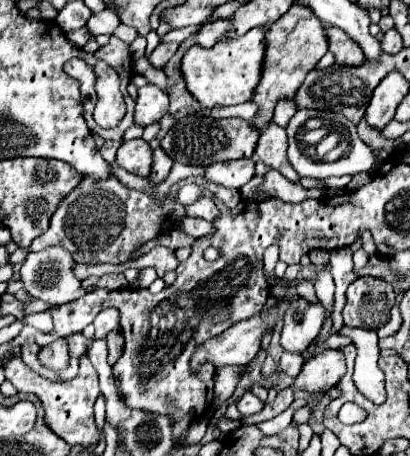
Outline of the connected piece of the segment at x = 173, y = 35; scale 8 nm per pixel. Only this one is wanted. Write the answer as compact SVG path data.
M205 24L196 25L196 26L187 26L182 29L174 29L170 30L167 34L165 34L161 41L164 42L176 42L181 43L186 40L192 33L197 33L201 30Z

